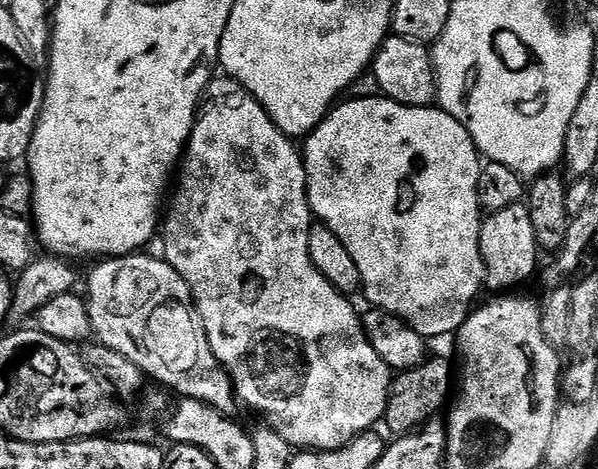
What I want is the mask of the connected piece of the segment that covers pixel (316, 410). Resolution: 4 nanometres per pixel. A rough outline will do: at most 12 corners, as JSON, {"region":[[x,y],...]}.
{"region":[[214,76],[159,241],[297,451],[394,374],[311,263],[294,142]]}

